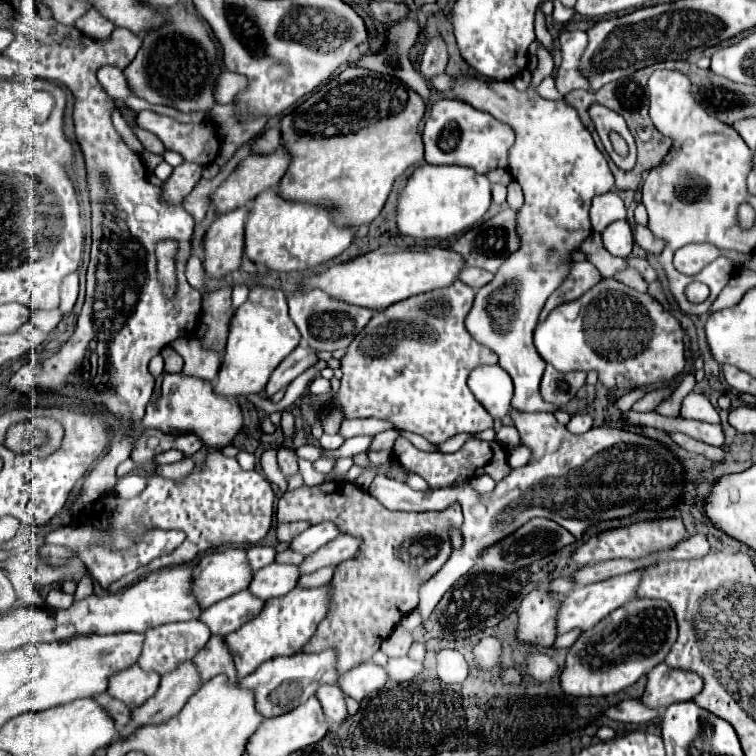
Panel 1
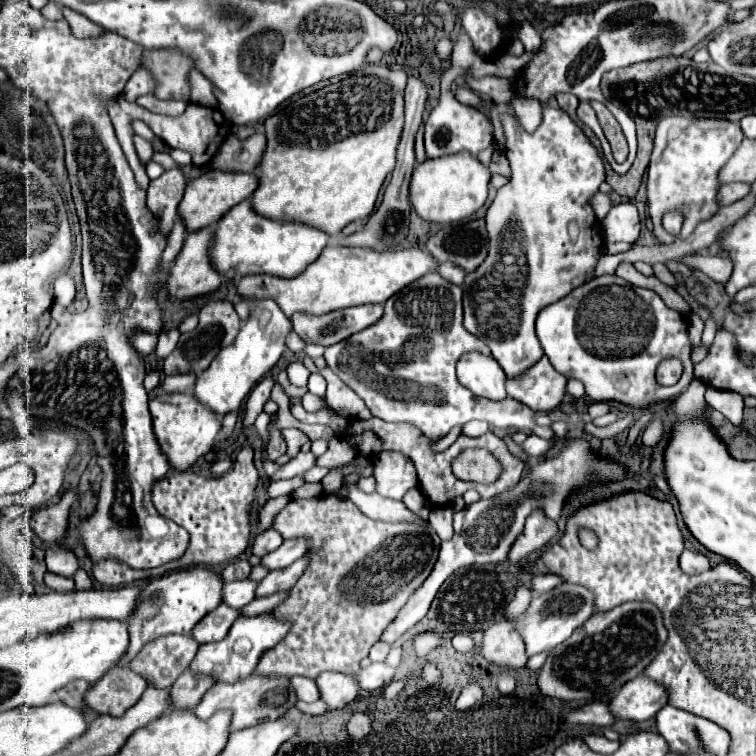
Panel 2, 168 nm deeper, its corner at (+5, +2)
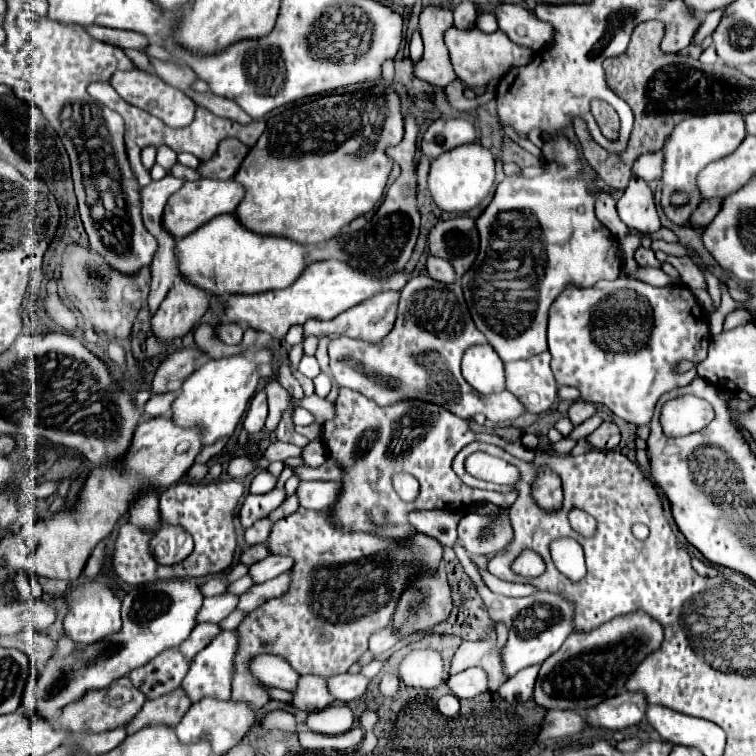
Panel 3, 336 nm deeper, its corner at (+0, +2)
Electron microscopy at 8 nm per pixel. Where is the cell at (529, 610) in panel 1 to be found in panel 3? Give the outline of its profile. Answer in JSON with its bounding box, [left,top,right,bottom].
[449,640,505,692]

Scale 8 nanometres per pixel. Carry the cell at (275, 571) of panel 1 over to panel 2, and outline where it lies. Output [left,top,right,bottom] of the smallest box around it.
[224,580,258,608]

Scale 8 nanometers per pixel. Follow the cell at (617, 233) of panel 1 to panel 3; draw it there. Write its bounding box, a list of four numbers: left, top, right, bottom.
[617,178,661,232]

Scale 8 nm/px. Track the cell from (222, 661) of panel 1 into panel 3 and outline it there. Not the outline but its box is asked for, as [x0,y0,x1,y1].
[127,688,191,734]

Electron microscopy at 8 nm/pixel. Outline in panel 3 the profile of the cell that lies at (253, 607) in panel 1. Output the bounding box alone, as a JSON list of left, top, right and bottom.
[179,624,221,660]

